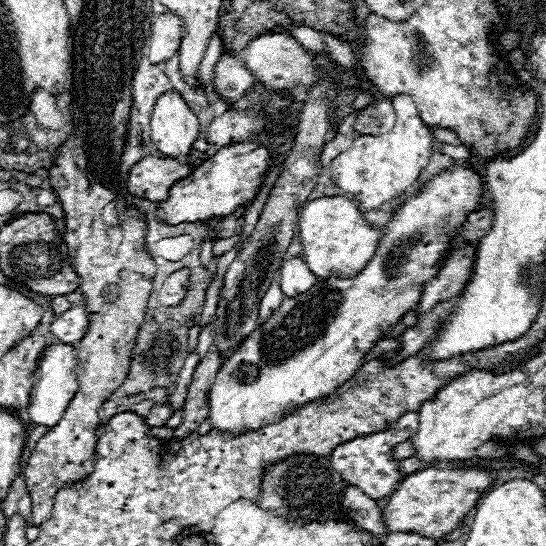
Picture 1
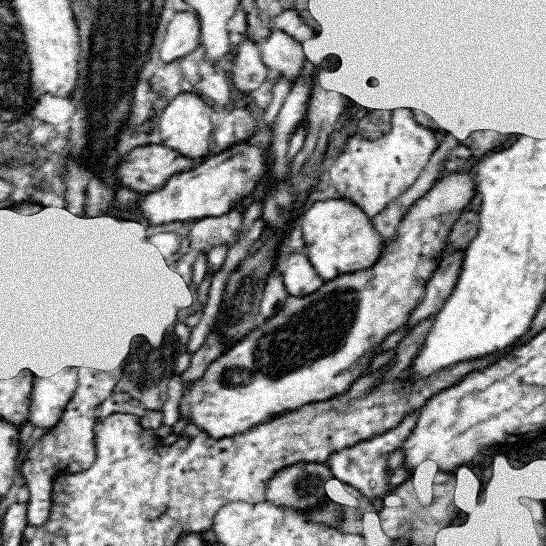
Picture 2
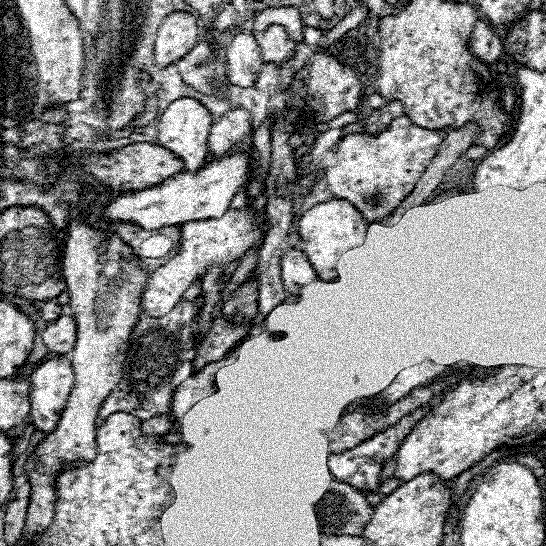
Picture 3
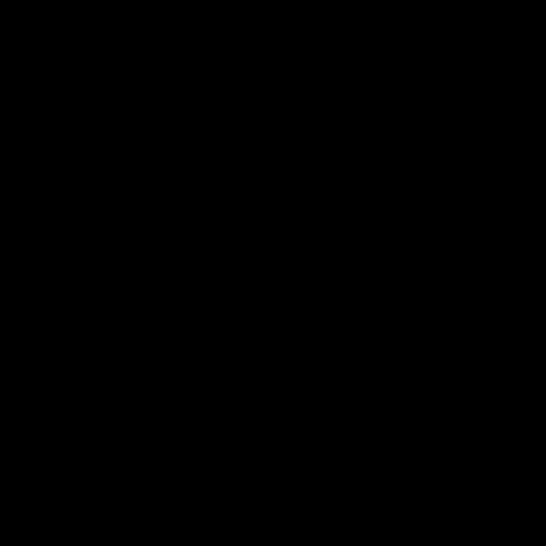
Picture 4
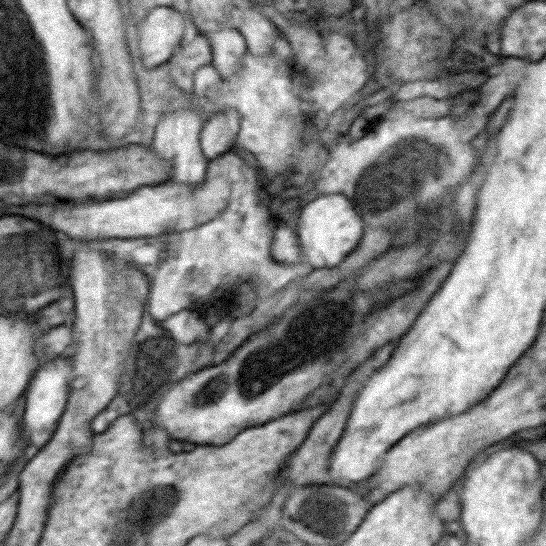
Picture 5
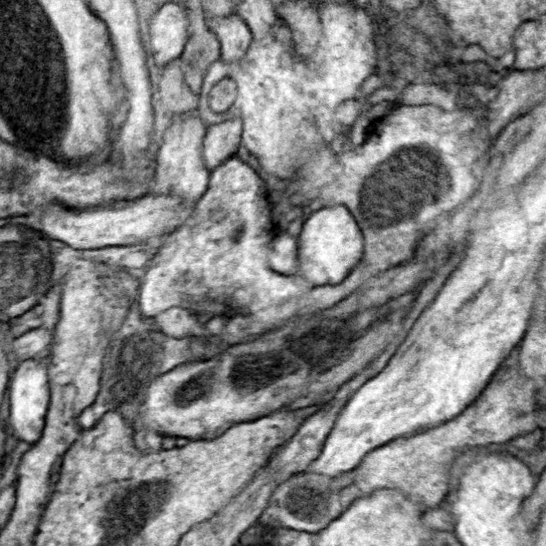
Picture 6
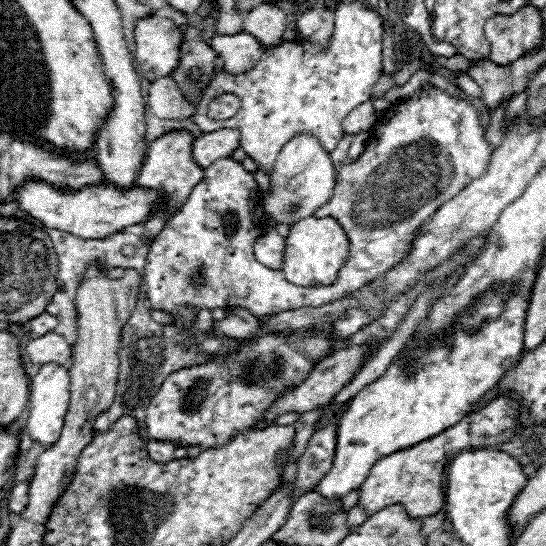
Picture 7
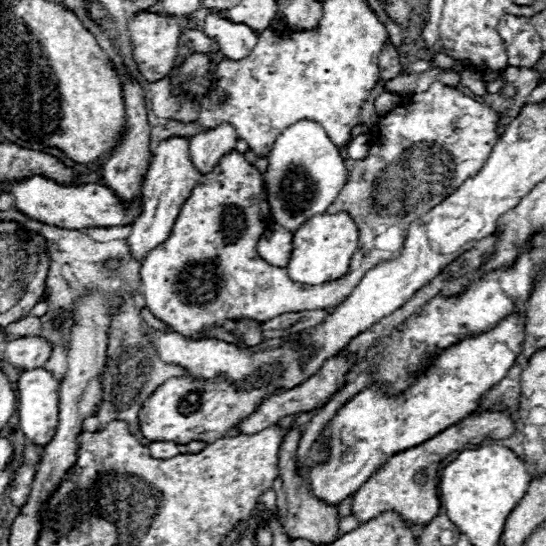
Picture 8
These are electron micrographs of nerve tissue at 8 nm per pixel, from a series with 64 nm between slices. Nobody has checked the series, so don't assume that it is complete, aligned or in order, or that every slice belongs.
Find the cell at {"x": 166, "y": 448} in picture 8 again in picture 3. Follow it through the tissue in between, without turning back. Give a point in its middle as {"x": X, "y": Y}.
{"x": 158, "y": 426}

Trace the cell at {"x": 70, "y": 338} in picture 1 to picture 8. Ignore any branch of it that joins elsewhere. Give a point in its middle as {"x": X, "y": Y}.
{"x": 26, "y": 352}

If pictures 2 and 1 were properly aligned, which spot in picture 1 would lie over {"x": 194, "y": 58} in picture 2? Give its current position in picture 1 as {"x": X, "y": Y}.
{"x": 173, "y": 63}

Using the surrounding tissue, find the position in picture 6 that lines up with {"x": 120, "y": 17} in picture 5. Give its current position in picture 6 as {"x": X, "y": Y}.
{"x": 134, "y": 11}

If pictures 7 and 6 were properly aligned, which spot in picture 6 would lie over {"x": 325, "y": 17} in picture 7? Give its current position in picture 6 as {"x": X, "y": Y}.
{"x": 308, "y": 8}

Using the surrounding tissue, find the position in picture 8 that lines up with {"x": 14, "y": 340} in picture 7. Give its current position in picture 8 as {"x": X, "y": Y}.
{"x": 0, "y": 338}

